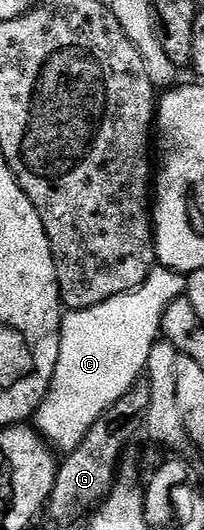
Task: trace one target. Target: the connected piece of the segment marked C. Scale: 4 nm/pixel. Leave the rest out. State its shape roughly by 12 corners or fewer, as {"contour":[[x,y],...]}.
{"contour":[[183,273],[63,315],[56,374],[32,417],[80,446],[143,379]]}

